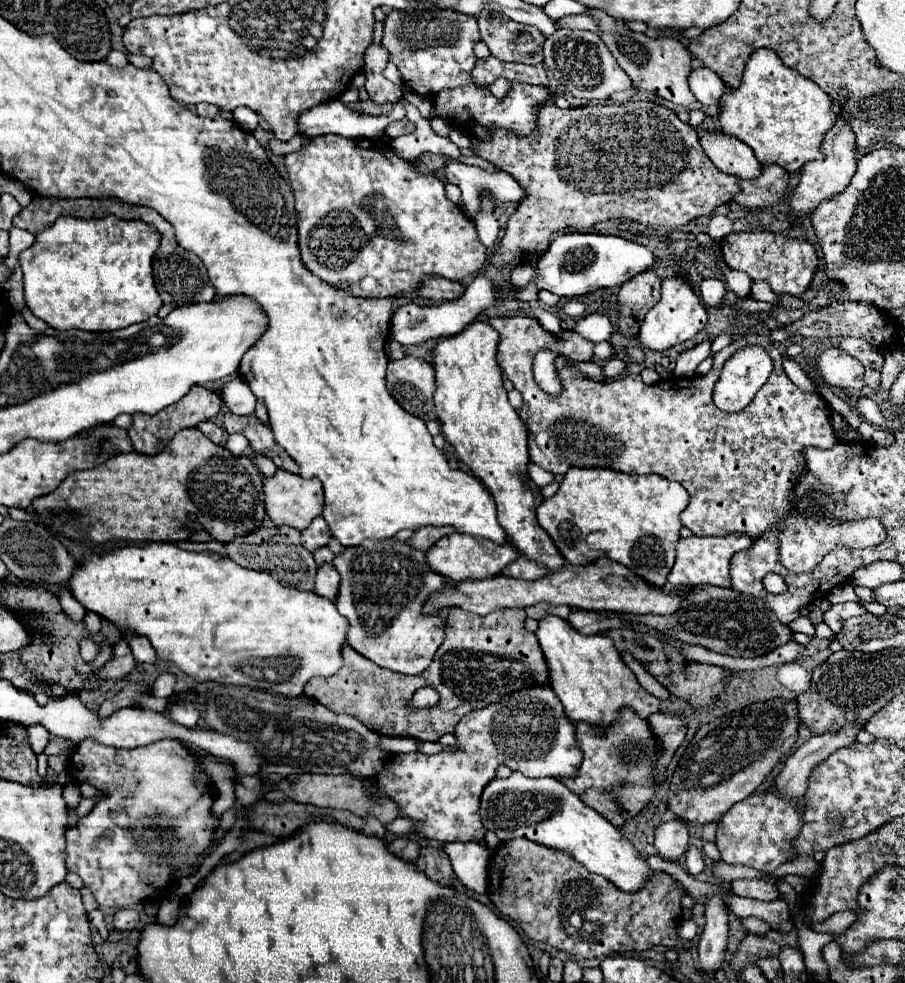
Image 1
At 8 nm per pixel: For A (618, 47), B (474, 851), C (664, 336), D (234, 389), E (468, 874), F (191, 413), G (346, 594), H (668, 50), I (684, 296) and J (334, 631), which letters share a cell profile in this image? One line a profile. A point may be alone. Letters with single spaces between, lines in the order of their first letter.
A H
B E
C I
D
F
G
J

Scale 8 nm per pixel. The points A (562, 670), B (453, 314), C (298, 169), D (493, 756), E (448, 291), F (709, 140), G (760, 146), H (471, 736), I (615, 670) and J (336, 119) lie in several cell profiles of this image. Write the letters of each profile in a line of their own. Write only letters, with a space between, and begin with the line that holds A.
A I
B
C
D H
E
F
G
J

